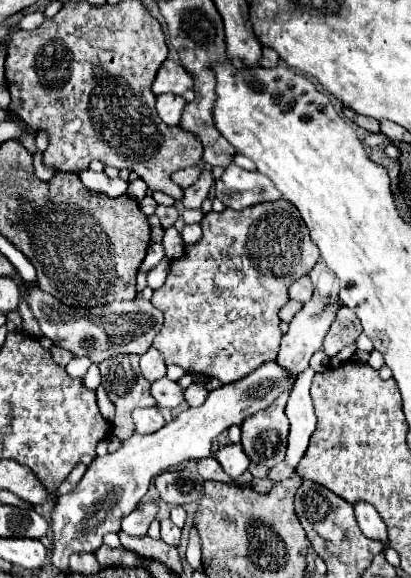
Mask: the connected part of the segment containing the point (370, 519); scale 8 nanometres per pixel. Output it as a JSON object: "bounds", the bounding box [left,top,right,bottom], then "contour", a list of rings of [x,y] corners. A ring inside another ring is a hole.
{"bounds":[355,503,387,545],"contour":[[[355,503],[355,515],[365,537],[387,545],[387,527],[379,513],[375,511],[375,507],[371,507],[369,503]]]}

